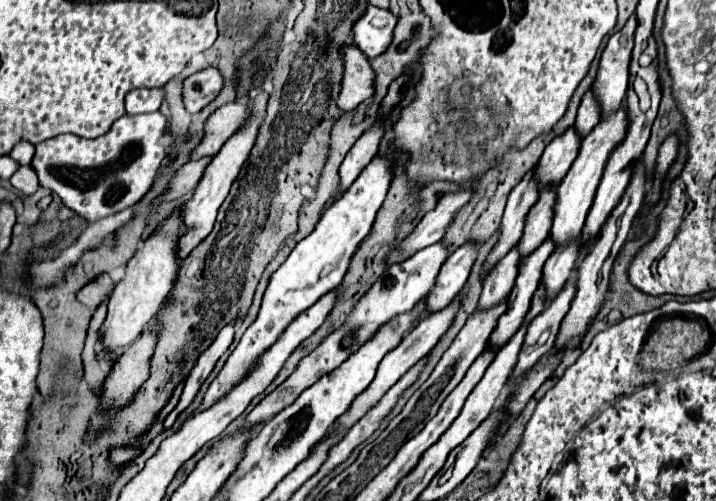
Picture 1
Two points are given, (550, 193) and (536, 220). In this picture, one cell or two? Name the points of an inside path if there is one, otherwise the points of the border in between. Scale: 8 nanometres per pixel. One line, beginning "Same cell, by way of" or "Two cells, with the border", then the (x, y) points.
Same cell, by way of (544, 207)

